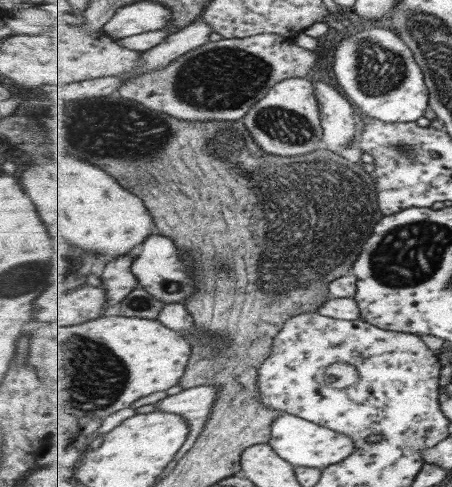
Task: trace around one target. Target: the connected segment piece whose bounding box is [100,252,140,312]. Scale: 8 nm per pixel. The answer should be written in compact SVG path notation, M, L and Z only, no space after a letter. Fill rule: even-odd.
M132 252L119 256L112 262L107 263L102 275L102 287L107 290L107 309L113 312L118 304L131 294L133 290L139 288L139 280L132 272L134 260Z

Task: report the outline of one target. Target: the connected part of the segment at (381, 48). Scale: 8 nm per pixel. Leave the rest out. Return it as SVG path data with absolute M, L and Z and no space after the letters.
M365 25L342 39L333 52L333 70L343 94L354 104L358 112L369 118L383 120L383 122L417 122L430 108L430 88L427 87L426 73L411 52L406 41L392 30Z

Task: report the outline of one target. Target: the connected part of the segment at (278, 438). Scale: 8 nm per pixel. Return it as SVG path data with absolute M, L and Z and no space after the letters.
M289 413L275 419L269 443L293 467L325 469L342 463L355 453L355 440L351 436Z

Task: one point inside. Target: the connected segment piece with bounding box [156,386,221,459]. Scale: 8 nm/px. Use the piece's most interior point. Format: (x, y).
(196, 405)

